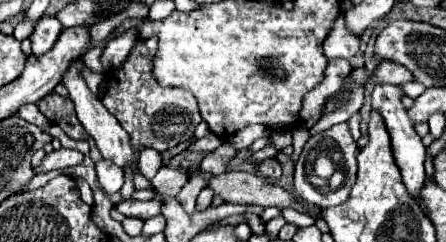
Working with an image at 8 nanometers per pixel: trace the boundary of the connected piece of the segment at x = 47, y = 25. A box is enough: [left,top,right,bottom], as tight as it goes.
[30,16,62,56]

